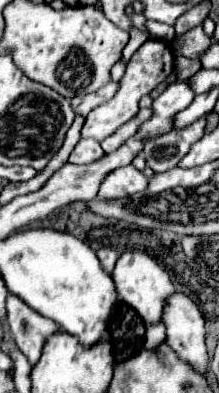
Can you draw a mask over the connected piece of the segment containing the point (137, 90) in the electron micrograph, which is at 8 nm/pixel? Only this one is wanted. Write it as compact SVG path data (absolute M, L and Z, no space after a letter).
M148 38L134 52L134 56L130 58L126 74L120 80L118 94L112 100L96 106L86 116L86 122L84 122L84 128L82 128L82 138L92 138L96 142L102 142L104 138L108 138L108 134L114 134L122 124L126 124L130 118L134 118L138 114L138 102L140 102L140 98L146 96L146 94L150 94L172 70L174 70L174 54L172 54L168 42L158 40L158 38Z

